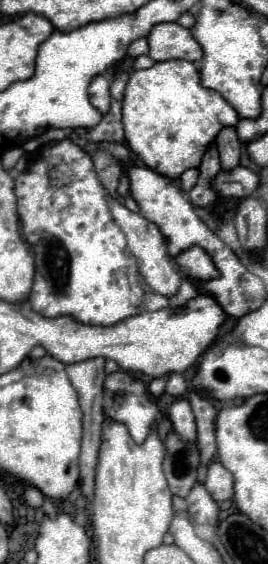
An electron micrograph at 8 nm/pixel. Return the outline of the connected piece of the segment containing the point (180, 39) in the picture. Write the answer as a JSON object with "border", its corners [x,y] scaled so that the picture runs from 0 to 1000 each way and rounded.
{"border":[[[597,41],[567,48],[552,76],[560,76],[552,98],[575,108],[687,105],[687,108],[739,112],[761,101],[746,76],[716,66],[709,51],[664,41]]]}

